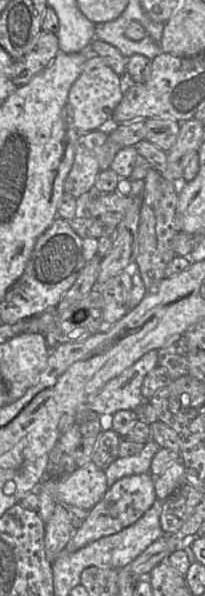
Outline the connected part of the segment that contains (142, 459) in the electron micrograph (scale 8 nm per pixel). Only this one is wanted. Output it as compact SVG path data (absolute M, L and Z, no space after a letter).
M150 439L144 443L143 449L138 454L128 457L118 457L104 471L108 487L122 477L148 473L151 461L159 449L160 446Z

